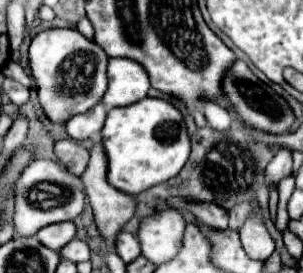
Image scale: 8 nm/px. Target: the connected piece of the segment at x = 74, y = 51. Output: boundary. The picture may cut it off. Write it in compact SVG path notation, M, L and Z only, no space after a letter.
M49 28L39 32L29 48L29 66L31 74L39 86L39 102L45 108L45 114L53 122L67 122L73 114L87 112L97 102L101 102L107 86L107 54L97 42L85 38L77 28Z

